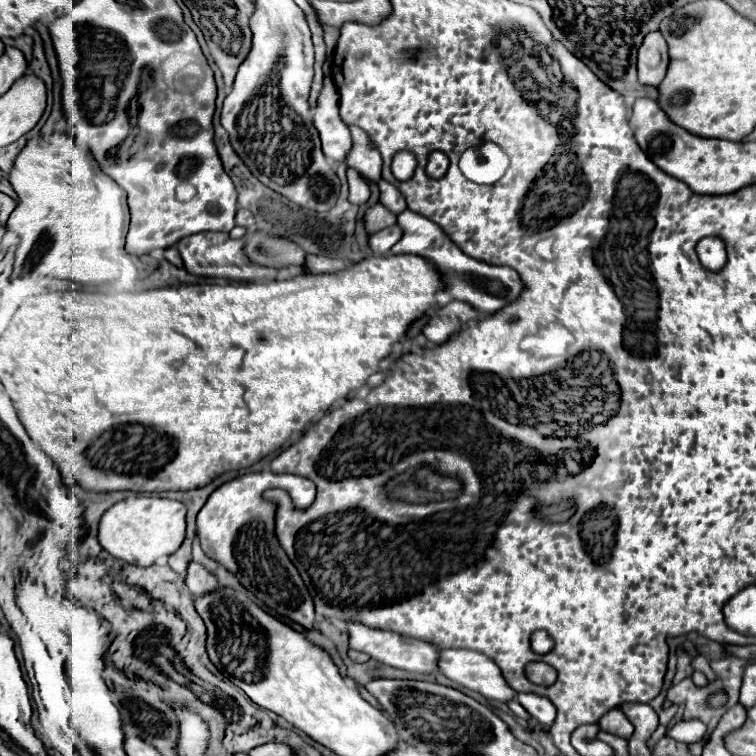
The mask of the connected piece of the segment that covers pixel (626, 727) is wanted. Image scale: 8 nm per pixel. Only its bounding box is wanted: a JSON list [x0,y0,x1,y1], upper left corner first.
[600,709,634,737]

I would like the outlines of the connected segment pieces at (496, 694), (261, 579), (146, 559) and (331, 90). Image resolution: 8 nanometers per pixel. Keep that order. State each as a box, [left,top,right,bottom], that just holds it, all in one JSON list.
[[438,649,516,701],[198,471,316,629],[98,495,186,567],[312,75,350,161]]

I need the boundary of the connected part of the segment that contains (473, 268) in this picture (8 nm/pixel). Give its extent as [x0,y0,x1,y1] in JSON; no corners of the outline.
[392,208,524,313]

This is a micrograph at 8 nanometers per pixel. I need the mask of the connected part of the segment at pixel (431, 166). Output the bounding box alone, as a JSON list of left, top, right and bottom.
[426,151,450,179]

